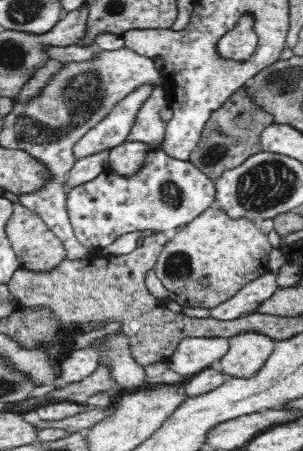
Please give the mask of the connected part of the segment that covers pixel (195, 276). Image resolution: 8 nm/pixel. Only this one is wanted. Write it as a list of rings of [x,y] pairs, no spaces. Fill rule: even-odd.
[[[208,208],[194,221],[182,227],[173,239],[164,245],[154,267],[158,279],[182,306],[212,309],[219,303],[234,297],[242,287],[263,277],[268,272],[268,259],[274,248],[262,234],[255,222],[249,219],[234,219],[224,210]]]

